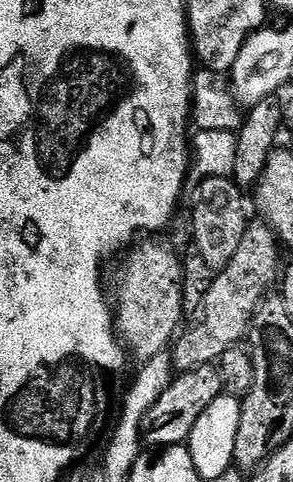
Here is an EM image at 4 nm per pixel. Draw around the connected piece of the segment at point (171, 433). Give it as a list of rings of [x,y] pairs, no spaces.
[[[219,366],[179,372],[166,389],[166,393],[162,393],[158,401],[154,401],[154,409],[146,413],[143,442],[153,443],[156,449],[187,444],[194,425],[198,425],[198,417],[202,417],[202,413],[206,413],[206,409],[210,409],[210,405],[214,405],[214,401],[218,401],[222,394],[225,394],[225,390]]]

